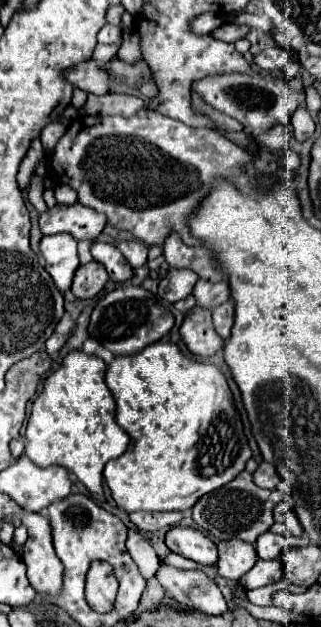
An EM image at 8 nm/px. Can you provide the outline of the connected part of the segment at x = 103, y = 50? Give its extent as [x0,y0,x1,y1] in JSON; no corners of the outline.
[94,43,120,59]

